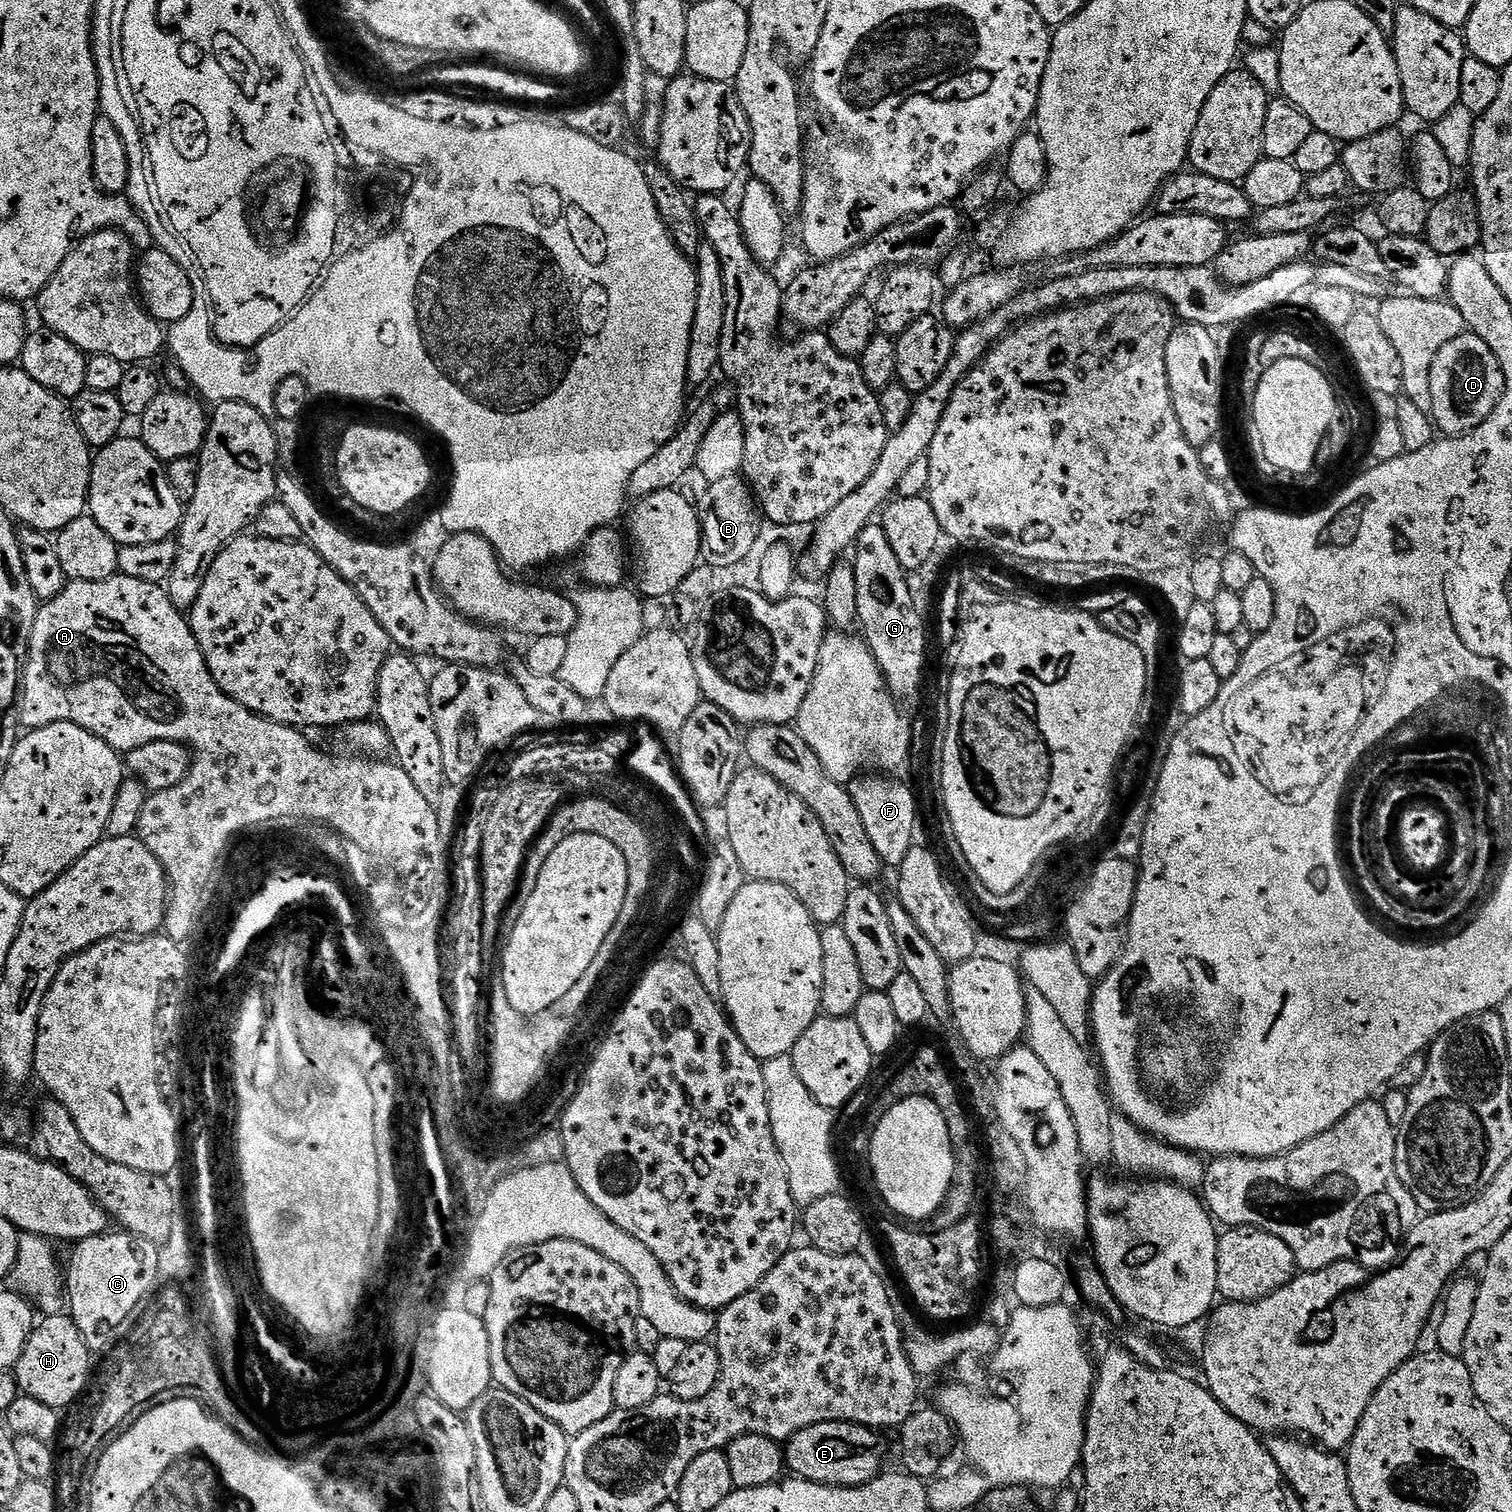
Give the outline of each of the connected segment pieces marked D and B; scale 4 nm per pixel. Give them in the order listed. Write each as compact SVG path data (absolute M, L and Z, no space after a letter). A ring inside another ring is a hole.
M1466 330L1458 338L1454 338L1454 342L1446 342L1446 346L1442 346L1442 350L1438 350L1438 358L1434 358L1434 366L1430 370L1430 398L1432 399L1430 415L1437 429L1445 437L1462 436L1464 433L1472 432L1478 426L1482 426L1482 422L1486 422L1486 418L1490 418L1494 406L1498 406L1500 395L1503 392L1502 366L1498 366L1498 358L1494 358L1490 346L1486 346L1486 342L1482 342L1482 338L1478 338Z
M739 475L713 480L707 487L708 493L698 500L702 560L716 568L732 568L751 554L760 536L762 513L748 481Z

